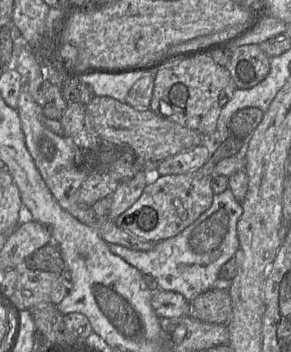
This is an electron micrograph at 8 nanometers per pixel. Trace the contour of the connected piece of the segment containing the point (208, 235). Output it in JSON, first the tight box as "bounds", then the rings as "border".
{"bounds":[109,189,242,302],"border":[[[227,189],[215,194],[211,207],[191,225],[176,236],[156,243],[151,250],[138,251],[117,244],[109,244],[109,248],[112,253],[150,276],[158,288],[179,293],[190,302],[213,289],[221,267],[236,254],[239,246],[237,224],[242,213],[242,204]]]}

